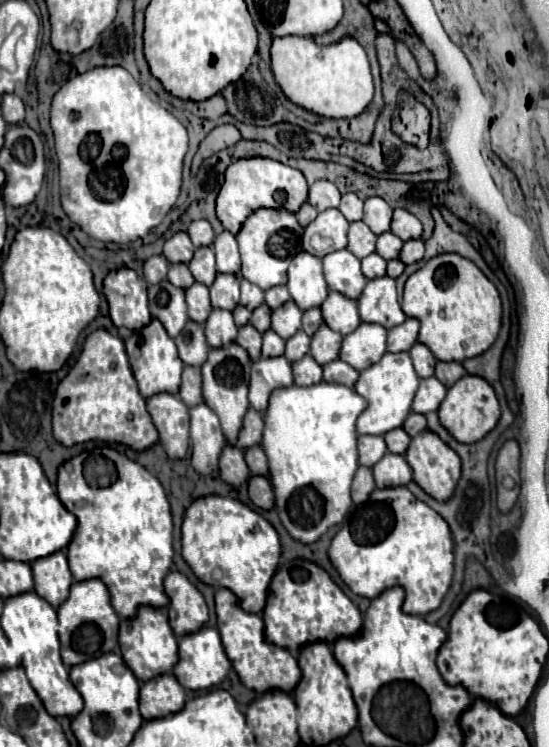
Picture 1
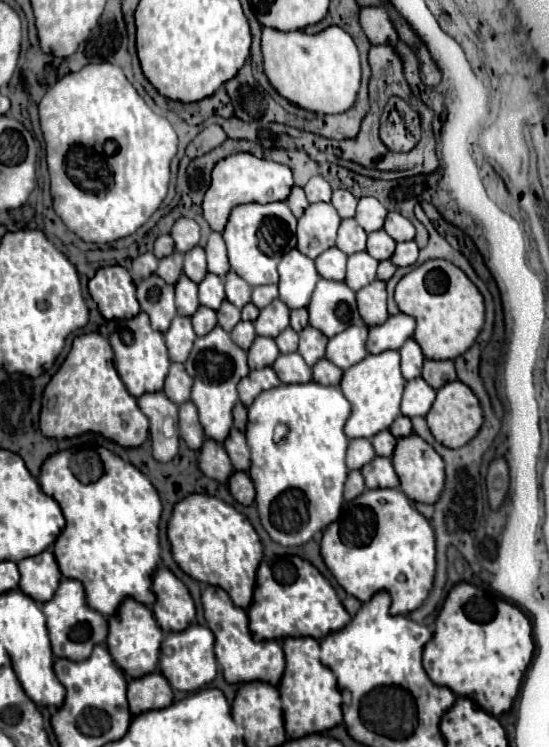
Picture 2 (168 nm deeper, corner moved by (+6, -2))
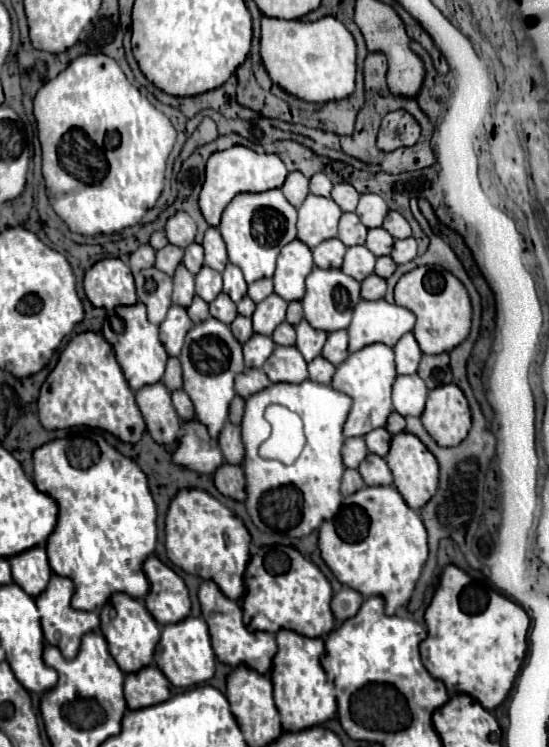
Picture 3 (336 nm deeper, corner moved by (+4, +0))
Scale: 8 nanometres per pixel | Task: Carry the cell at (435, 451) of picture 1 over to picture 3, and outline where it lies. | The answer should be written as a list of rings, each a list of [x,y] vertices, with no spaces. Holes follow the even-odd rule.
[[[397,433],[391,439],[391,449],[385,457],[385,461],[389,463],[391,471],[393,471],[393,485],[399,489],[399,493],[403,495],[405,503],[411,509],[421,509],[437,491],[439,487],[439,463],[435,459],[435,455],[423,445],[423,441],[419,441],[419,437],[415,437],[413,433]]]

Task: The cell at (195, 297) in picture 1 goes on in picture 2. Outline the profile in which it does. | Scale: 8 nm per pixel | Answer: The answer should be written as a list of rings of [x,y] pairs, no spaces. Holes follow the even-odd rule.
[[[181,275],[175,283],[175,303],[177,303],[177,313],[191,317],[193,311],[199,307],[197,299],[197,283],[193,283],[187,275]]]

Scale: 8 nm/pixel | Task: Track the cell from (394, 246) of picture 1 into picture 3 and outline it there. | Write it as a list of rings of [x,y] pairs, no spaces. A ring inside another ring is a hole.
[[[377,227],[377,229],[369,229],[365,247],[367,247],[375,257],[381,257],[381,255],[389,255],[389,253],[391,253],[393,243],[395,243],[395,239],[393,239],[383,227]]]

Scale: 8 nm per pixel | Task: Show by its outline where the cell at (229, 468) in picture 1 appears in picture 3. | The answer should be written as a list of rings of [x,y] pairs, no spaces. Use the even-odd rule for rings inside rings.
[[[199,421],[183,423],[183,429],[185,435],[179,439],[179,447],[173,453],[173,461],[197,473],[215,473],[215,469],[225,463],[217,439],[213,439],[207,433],[207,427]]]

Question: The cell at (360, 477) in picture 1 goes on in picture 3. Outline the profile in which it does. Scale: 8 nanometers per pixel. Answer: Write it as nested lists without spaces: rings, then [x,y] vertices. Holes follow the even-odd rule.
[[[345,469],[343,481],[341,481],[341,493],[343,493],[343,497],[359,491],[361,487],[365,487],[365,485],[363,485],[363,477],[359,475],[359,471],[357,469]]]

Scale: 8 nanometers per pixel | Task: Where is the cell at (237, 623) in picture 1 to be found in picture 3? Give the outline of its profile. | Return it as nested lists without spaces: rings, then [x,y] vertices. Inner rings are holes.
[[[203,581],[199,587],[199,603],[203,611],[203,619],[209,625],[211,633],[211,645],[215,649],[217,659],[223,665],[237,667],[237,665],[251,665],[261,675],[269,675],[273,667],[273,657],[277,653],[277,641],[273,633],[249,633],[247,627],[243,625],[243,611],[237,601],[231,601],[221,593],[221,589],[213,581]]]

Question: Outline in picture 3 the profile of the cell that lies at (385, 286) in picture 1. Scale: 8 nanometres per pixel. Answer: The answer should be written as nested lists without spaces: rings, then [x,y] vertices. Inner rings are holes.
[[[369,275],[363,283],[361,283],[361,299],[367,301],[375,301],[375,299],[383,299],[385,297],[385,279],[377,277],[377,275]]]

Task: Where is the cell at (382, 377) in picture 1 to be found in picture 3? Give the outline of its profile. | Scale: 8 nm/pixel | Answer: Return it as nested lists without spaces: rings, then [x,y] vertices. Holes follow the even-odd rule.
[[[375,343],[375,345],[369,345],[361,351],[351,353],[347,357],[347,361],[343,361],[337,367],[331,387],[341,391],[341,393],[347,393],[353,399],[353,407],[351,407],[349,417],[347,417],[345,427],[343,427],[345,437],[363,437],[377,427],[385,427],[387,417],[393,411],[391,389],[393,389],[395,377],[397,377],[395,353],[391,347],[387,347],[383,343]]]

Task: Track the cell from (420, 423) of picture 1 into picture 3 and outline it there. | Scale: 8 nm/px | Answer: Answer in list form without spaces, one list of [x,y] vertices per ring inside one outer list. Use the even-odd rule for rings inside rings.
[[[391,413],[387,419],[387,427],[385,427],[391,435],[403,433],[405,431],[405,417],[401,417],[399,413]]]

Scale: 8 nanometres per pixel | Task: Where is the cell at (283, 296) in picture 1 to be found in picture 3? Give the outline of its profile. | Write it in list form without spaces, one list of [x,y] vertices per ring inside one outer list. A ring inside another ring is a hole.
[[[259,279],[259,281],[255,281],[255,283],[249,285],[249,291],[247,291],[247,295],[249,295],[255,303],[261,303],[261,301],[267,299],[271,293],[273,293],[273,281],[271,281],[271,279]]]

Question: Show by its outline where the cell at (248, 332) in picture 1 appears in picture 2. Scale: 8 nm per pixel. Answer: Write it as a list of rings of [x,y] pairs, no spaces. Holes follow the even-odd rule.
[[[239,321],[239,323],[233,327],[233,331],[231,331],[231,339],[233,339],[243,351],[247,351],[247,349],[251,347],[253,339],[255,339],[255,327],[253,327],[253,323],[251,323],[251,321]]]

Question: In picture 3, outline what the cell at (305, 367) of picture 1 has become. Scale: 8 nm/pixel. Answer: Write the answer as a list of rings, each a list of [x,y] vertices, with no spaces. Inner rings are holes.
[[[275,347],[265,361],[263,371],[273,383],[303,383],[309,379],[307,363],[297,347]]]

